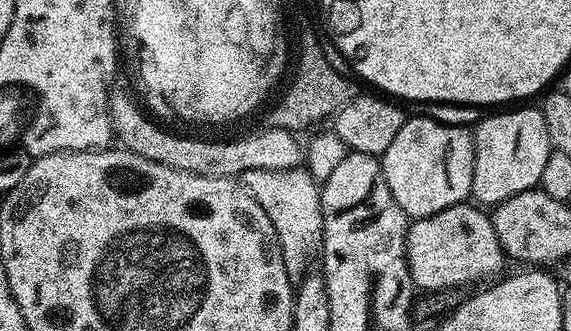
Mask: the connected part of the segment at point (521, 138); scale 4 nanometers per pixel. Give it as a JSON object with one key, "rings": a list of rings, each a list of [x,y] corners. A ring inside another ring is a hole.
{"rings":[[[518,106],[515,112],[506,112],[510,110],[498,110],[495,116],[486,116],[482,121],[479,122],[475,128],[472,128],[472,135],[474,138],[474,169],[472,170],[472,190],[470,191],[470,196],[473,197],[479,205],[482,206],[493,206],[504,202],[508,198],[512,198],[516,194],[520,194],[524,190],[529,188],[539,187],[541,182],[541,175],[544,172],[544,166],[548,163],[548,158],[552,151],[552,145],[550,142],[550,135],[548,134],[548,126],[544,122],[544,114],[542,113],[541,107],[534,106],[534,108],[522,108],[526,106]]]}

